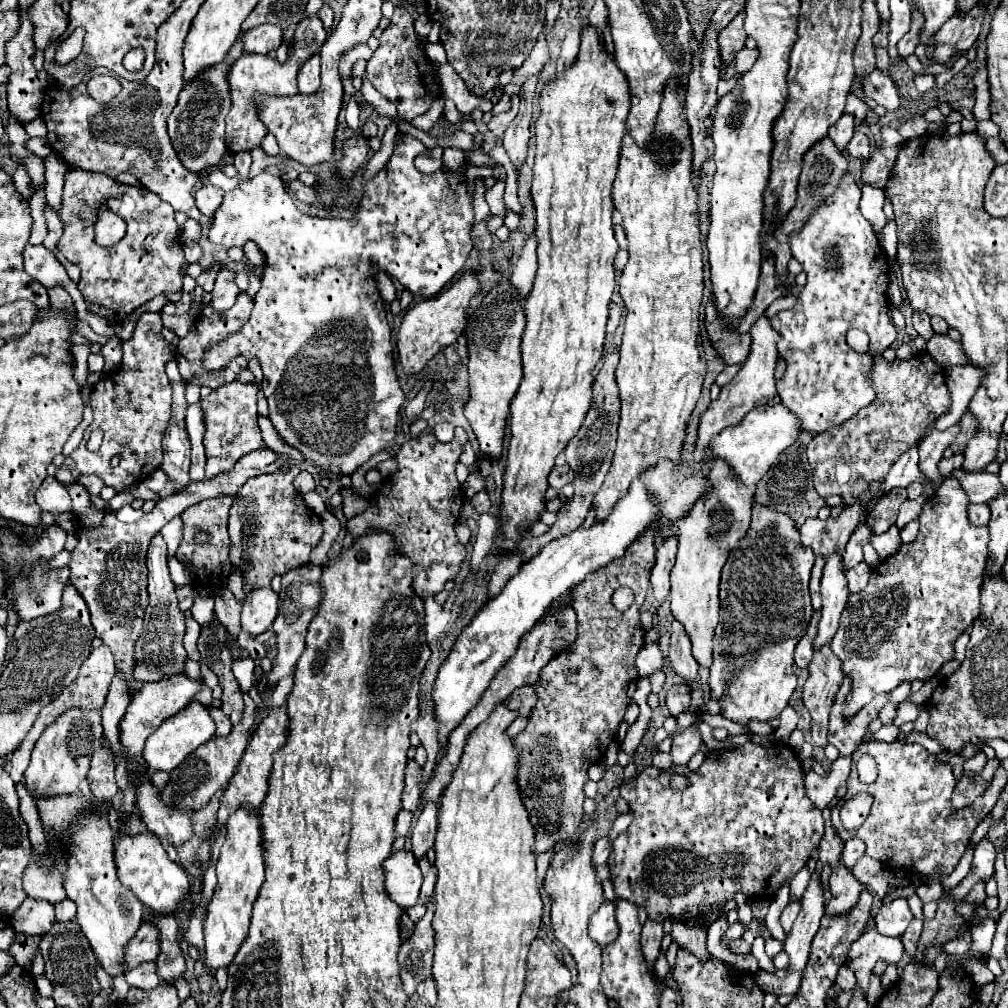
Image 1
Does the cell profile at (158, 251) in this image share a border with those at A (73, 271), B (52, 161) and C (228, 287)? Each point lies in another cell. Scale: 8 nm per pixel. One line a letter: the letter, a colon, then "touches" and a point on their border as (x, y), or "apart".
A: touches (73, 264)
B: touches (62, 191)
C: apart

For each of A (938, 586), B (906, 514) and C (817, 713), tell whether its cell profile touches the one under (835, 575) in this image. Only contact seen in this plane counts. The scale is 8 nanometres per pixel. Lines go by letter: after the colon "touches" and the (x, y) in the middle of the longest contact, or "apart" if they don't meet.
A: touches (840, 617)
B: apart
C: touches (822, 644)

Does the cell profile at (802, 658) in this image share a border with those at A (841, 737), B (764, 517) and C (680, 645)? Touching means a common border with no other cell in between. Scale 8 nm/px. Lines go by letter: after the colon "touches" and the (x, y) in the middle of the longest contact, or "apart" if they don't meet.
A: apart
B: touches (801, 638)
C: apart

